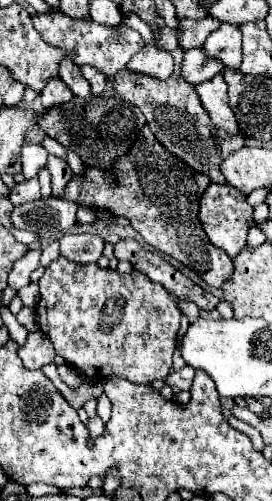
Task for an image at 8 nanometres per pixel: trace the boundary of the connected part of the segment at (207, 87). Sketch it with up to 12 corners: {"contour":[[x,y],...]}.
{"contour":[[223,76],[195,86],[211,120],[243,136]]}

